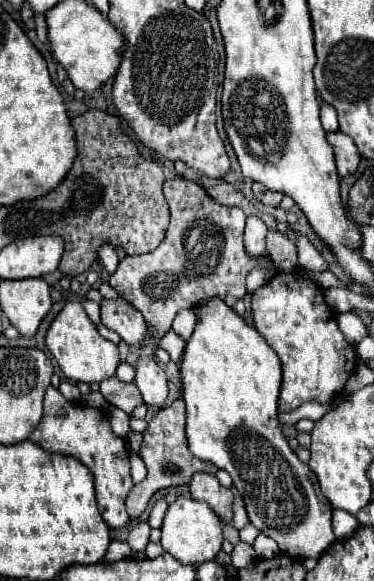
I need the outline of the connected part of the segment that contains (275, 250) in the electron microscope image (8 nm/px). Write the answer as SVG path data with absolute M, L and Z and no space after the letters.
M271 232L269 238L267 238L267 252L269 252L269 258L273 260L275 268L285 272L285 270L293 270L297 266L297 248L295 244L283 236L281 232Z

